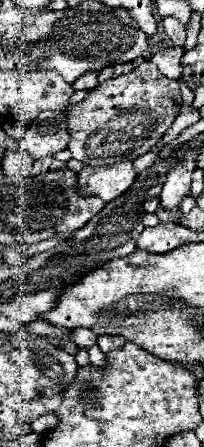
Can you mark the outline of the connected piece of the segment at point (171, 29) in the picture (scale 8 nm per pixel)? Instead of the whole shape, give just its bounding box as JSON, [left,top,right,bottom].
[162,17,186,47]

